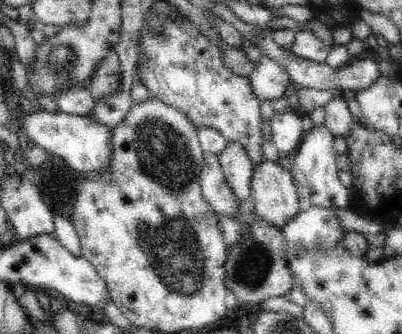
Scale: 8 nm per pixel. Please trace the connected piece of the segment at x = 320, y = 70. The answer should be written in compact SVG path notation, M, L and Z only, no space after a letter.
M271 32L266 34L259 43L261 54L270 56L270 58L280 63L281 67L289 73L289 77L300 88L314 89L320 91L332 91L336 88L362 90L368 89L382 77L382 73L378 68L378 63L374 59L363 59L355 61L347 66L344 65L341 69L332 69L325 63L318 63L312 59L304 59L289 53L287 48L280 47L271 36Z

